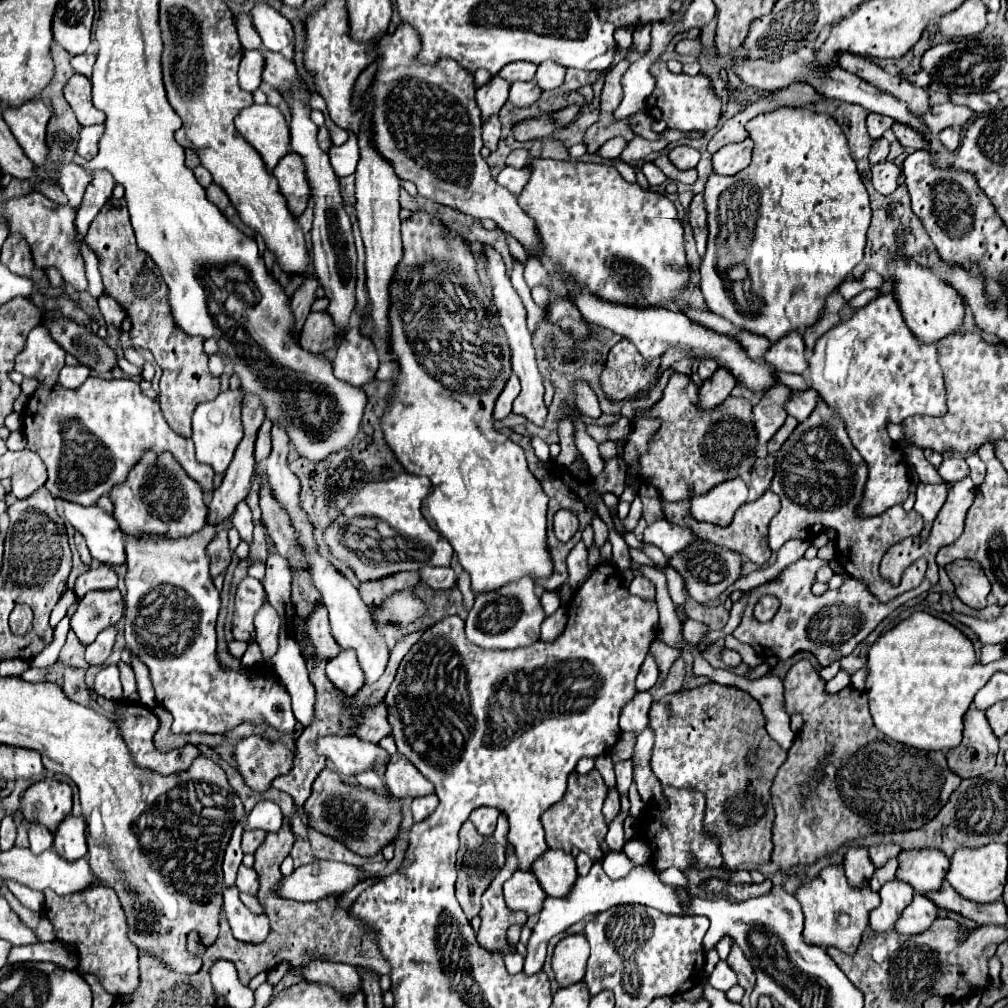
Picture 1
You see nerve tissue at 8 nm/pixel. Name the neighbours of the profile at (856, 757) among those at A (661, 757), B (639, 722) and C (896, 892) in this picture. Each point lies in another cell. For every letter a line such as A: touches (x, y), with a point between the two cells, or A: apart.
A: touches (773, 806)
B: apart
C: apart

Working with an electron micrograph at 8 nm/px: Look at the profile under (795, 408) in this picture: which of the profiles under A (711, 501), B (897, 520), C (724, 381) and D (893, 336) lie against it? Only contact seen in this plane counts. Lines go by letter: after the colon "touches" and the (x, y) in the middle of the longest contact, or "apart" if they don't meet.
A: apart
B: touches (811, 413)
C: apart
D: touches (817, 392)

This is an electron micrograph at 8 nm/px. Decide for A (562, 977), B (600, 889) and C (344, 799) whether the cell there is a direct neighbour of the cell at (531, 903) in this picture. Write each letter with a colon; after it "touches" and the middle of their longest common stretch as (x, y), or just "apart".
A: apart
B: touches (541, 908)
C: apart

